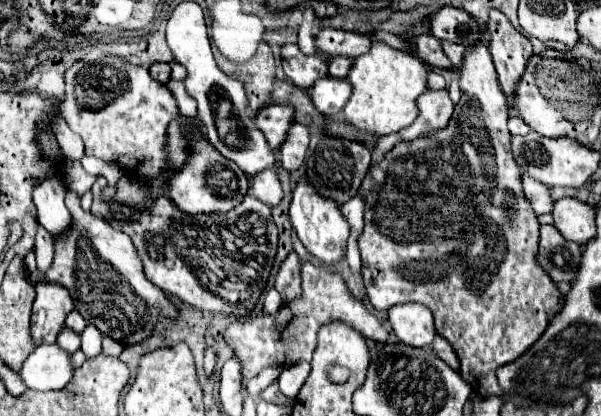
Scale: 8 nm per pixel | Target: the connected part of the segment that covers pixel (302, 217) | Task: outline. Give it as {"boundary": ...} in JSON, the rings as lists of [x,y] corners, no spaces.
{"boundary":[[[303,179],[295,187],[295,191],[293,191],[293,201],[291,201],[289,215],[291,215],[293,227],[295,227],[301,243],[319,261],[333,265],[341,257],[345,257],[345,245],[347,245],[347,237],[349,237],[349,225],[347,225],[341,209],[335,205],[335,201],[327,201],[325,197],[321,197],[319,193],[315,193],[315,189],[311,189],[311,185],[309,185],[307,179]]]}

